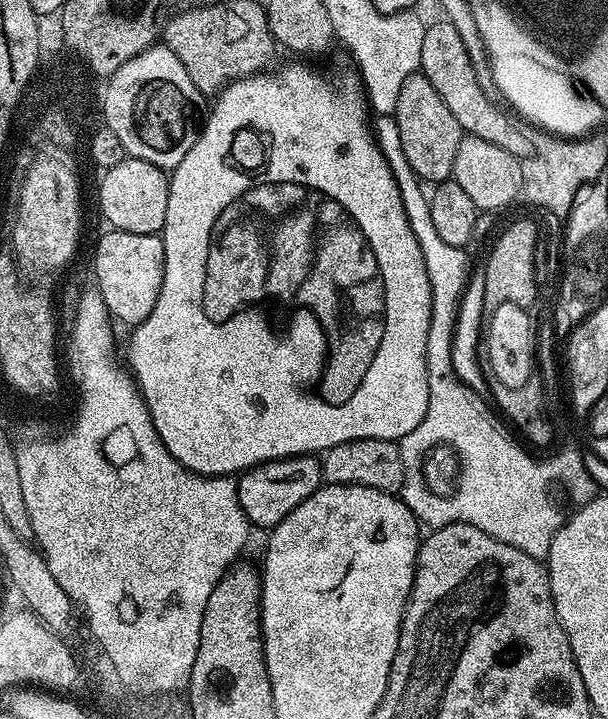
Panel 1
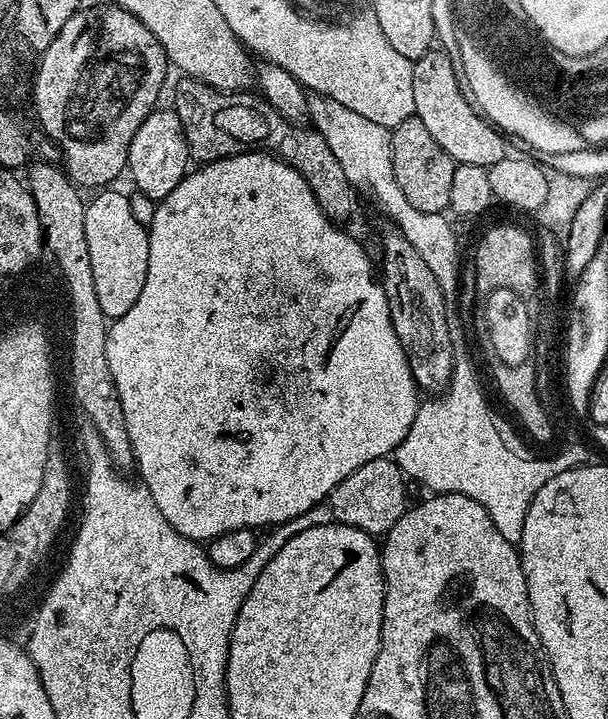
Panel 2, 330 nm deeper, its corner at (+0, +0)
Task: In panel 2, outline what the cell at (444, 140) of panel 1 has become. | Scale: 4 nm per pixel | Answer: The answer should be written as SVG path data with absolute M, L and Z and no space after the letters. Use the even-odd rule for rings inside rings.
M416 115L406 118L400 125L391 129L392 161L394 162L394 178L398 178L398 187L406 194L406 202L414 206L414 210L443 213L450 202L450 185L454 179L456 161L434 142L430 130Z

